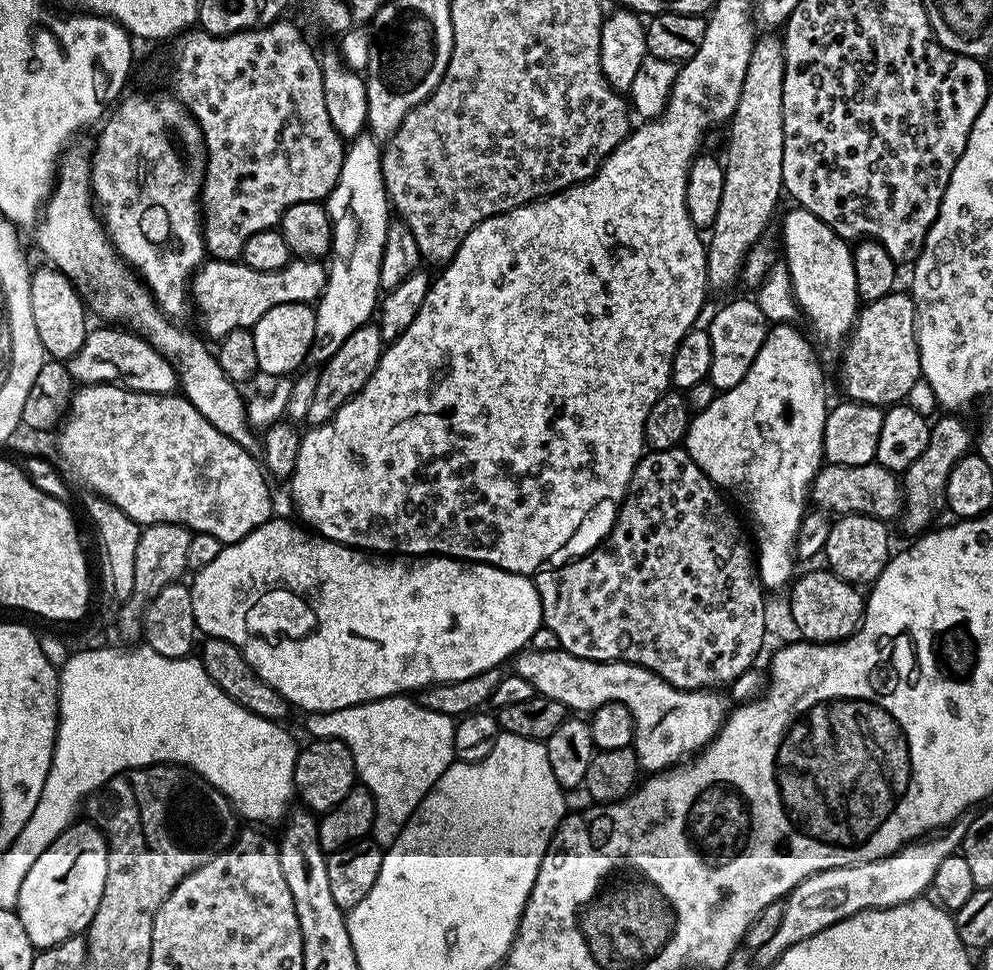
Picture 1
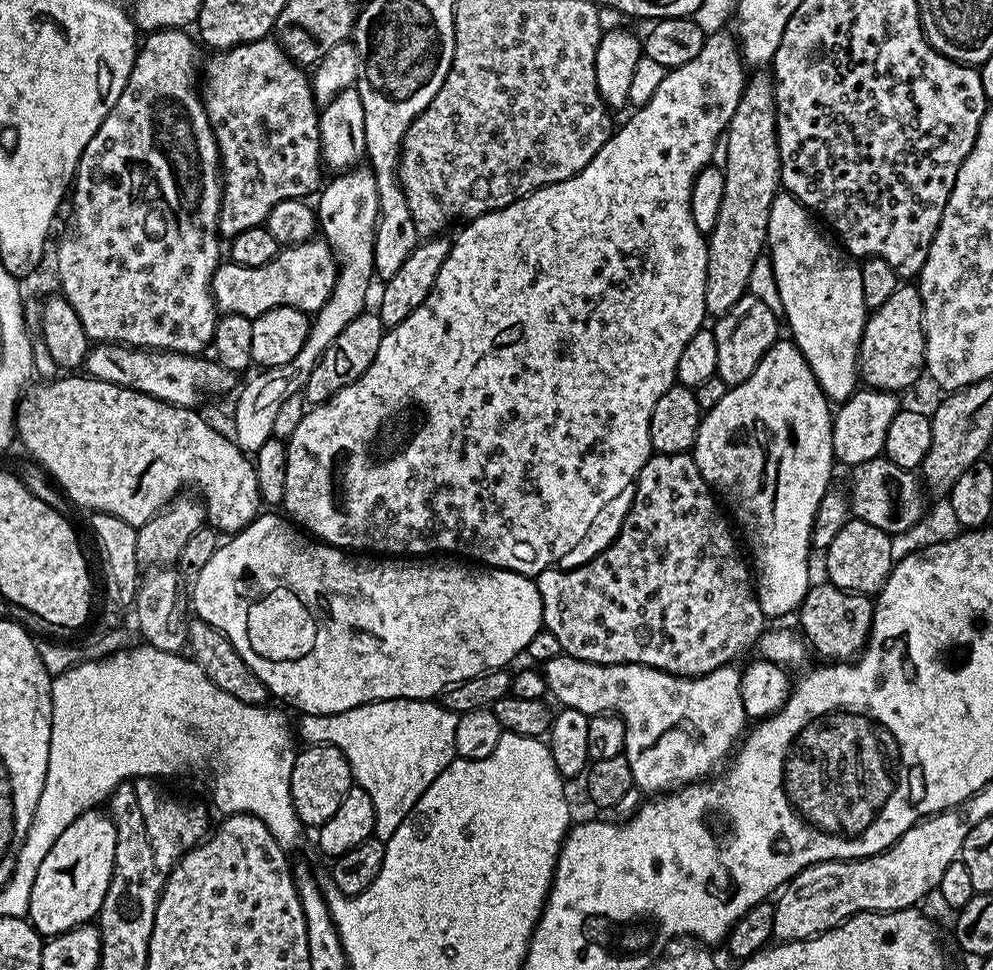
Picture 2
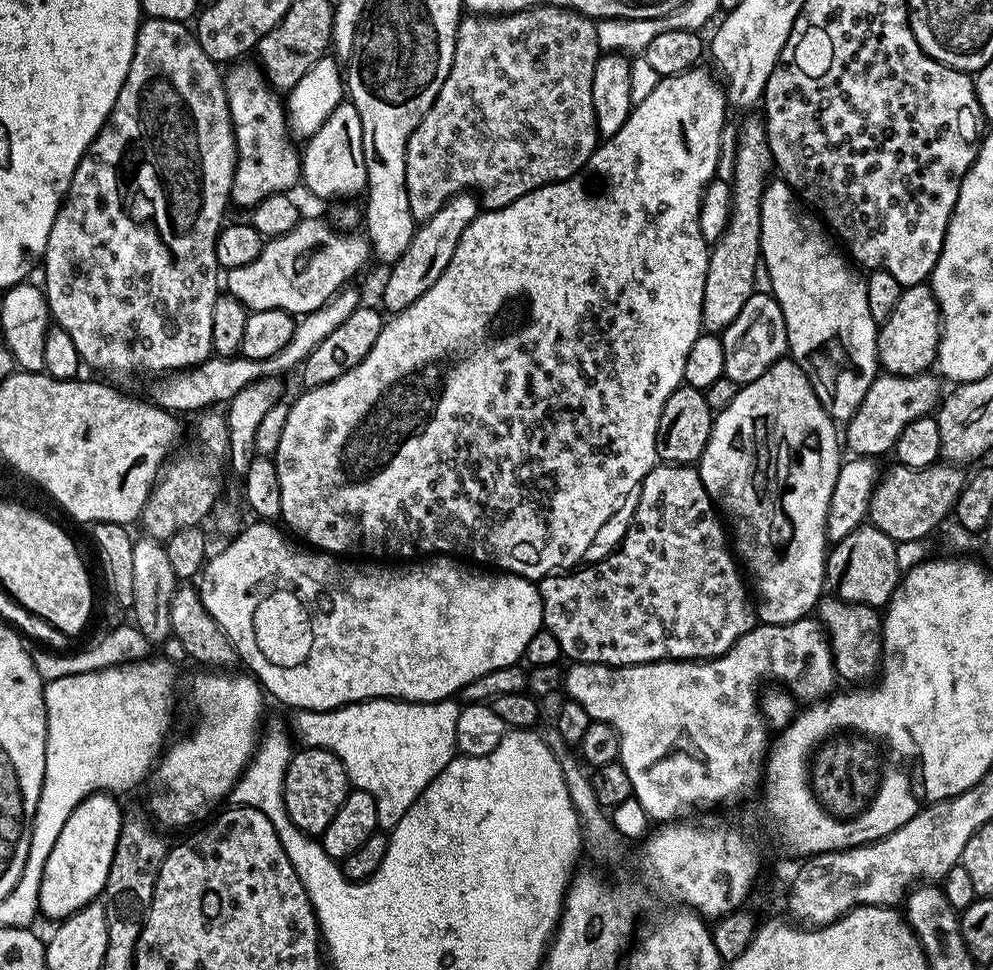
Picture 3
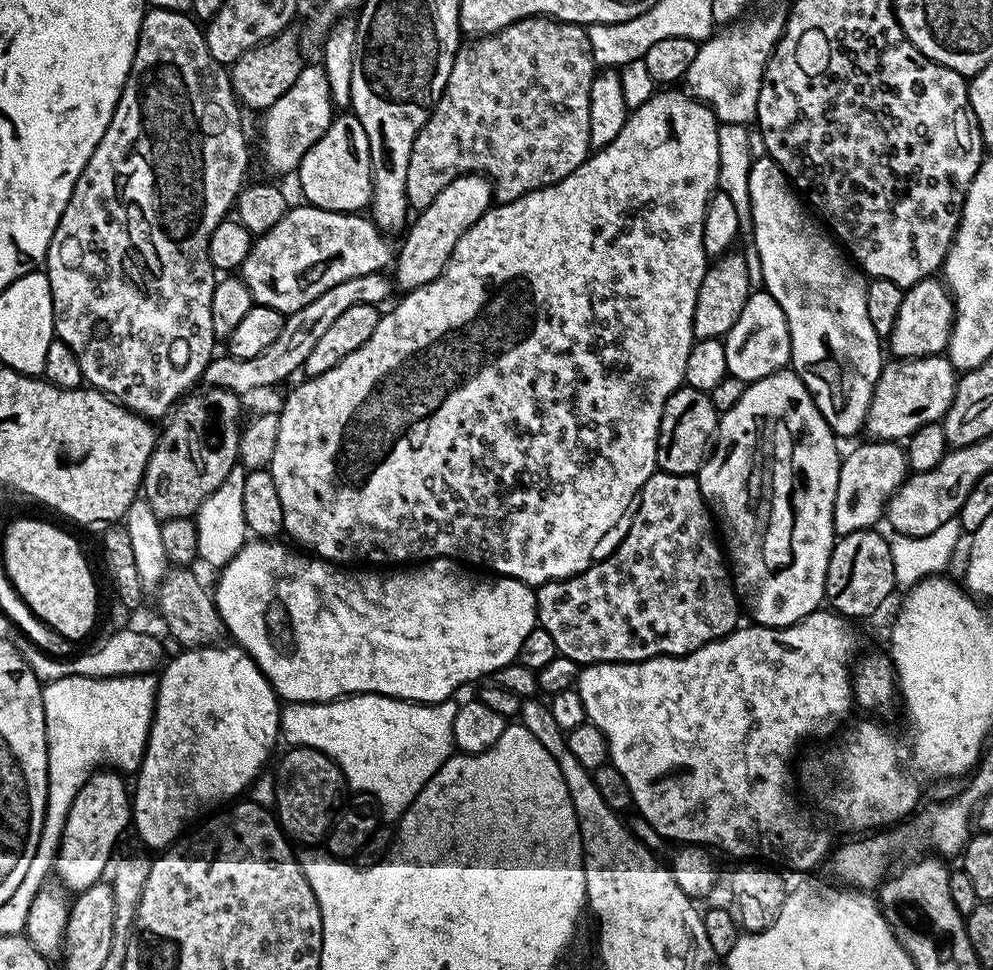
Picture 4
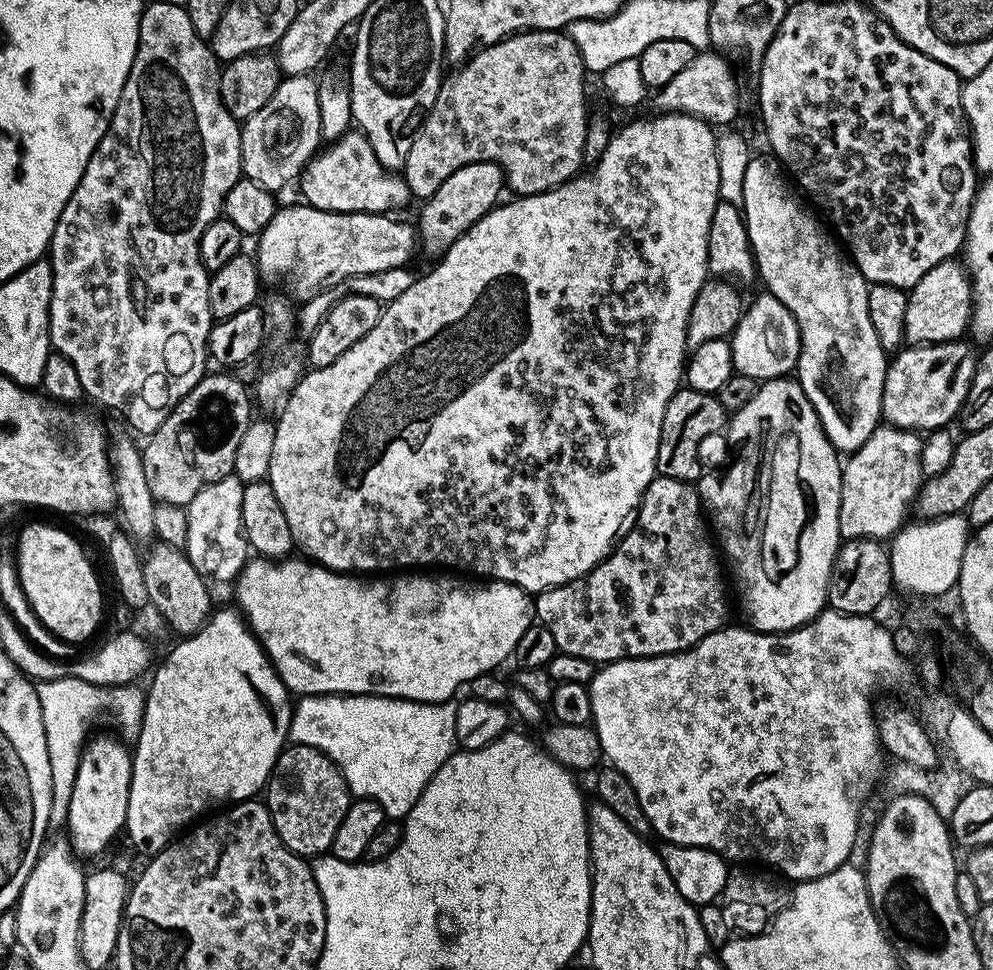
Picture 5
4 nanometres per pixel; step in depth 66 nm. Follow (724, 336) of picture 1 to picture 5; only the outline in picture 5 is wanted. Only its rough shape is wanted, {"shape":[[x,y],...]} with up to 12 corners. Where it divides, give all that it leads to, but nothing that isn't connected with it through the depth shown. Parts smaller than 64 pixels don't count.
{"shape":[[776,296],[745,307],[733,369],[758,382],[795,373],[800,331]]}

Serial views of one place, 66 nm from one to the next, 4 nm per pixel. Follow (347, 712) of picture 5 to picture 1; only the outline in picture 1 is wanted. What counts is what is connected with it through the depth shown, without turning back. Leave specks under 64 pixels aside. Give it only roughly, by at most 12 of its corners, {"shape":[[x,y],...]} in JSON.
{"shape":[[404,694],[314,712],[376,803],[385,850],[456,760],[456,720]]}

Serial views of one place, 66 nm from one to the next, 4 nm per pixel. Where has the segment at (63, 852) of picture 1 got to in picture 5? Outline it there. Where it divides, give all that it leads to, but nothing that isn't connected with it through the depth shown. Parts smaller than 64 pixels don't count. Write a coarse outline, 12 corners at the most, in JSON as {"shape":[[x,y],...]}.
{"shape":[[115,735],[85,743],[66,836],[98,855],[126,824],[132,752]]}

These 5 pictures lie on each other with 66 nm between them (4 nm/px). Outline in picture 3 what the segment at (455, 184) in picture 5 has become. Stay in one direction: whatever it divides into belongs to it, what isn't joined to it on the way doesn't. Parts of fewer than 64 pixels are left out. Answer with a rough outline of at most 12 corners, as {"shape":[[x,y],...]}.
{"shape":[[471,191],[417,227],[382,288],[401,312],[450,264],[481,208]]}

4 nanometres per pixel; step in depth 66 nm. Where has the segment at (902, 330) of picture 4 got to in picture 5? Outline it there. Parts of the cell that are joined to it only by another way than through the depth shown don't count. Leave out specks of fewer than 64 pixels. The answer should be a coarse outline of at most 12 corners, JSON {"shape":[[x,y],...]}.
{"shape":[[944,260],[908,292],[909,345],[960,340],[972,282]]}

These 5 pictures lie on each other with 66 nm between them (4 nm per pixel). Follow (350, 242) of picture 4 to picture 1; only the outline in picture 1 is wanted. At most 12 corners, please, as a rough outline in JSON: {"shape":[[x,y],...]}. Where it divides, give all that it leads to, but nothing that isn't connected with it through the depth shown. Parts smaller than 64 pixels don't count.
{"shape":[[316,258],[259,272],[209,259],[190,296],[215,338],[251,329],[274,306],[312,304]]}

